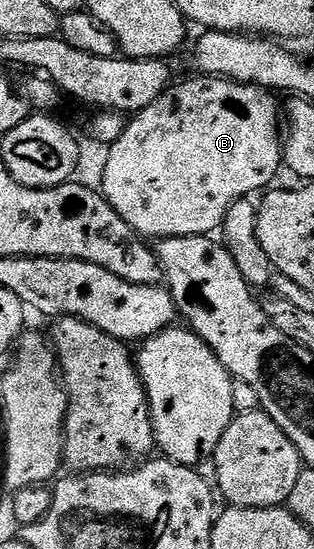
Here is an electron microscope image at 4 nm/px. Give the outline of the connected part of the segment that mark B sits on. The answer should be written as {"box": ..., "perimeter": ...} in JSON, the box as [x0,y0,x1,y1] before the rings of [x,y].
{"box":[99,77,282,241],"perimeter":[[[219,77],[195,78],[196,79],[188,79],[185,81],[185,83],[179,83],[179,81],[173,82],[171,86],[169,86],[168,90],[163,91],[160,96],[153,101],[153,103],[146,105],[146,109],[135,112],[135,114],[133,114],[131,118],[125,122],[122,137],[118,137],[118,141],[114,144],[111,144],[111,146],[107,148],[108,160],[106,160],[104,163],[104,176],[102,176],[100,179],[101,188],[99,187],[99,190],[102,192],[104,200],[106,200],[114,209],[114,213],[118,213],[118,217],[122,217],[122,221],[126,221],[126,225],[130,225],[130,229],[134,229],[137,235],[148,241],[159,241],[161,239],[169,239],[170,237],[186,237],[187,235],[211,236],[213,233],[219,232],[224,224],[224,218],[227,215],[228,207],[234,205],[234,203],[240,199],[247,199],[249,197],[255,196],[255,191],[261,190],[260,192],[263,192],[265,188],[269,186],[267,183],[270,182],[271,179],[279,173],[279,171],[282,171],[282,107],[279,102],[276,104],[277,96],[273,94],[271,90],[265,89],[263,87],[253,87],[246,83],[234,83],[231,79],[222,79]]]}

